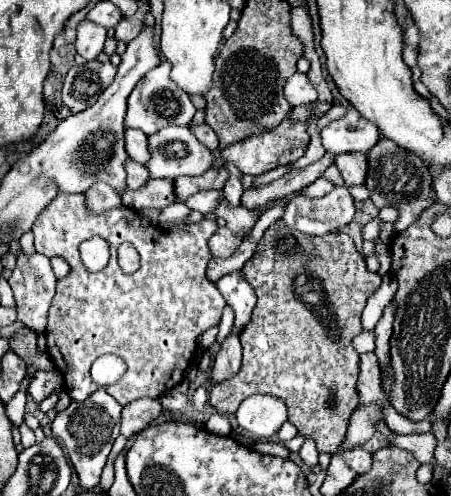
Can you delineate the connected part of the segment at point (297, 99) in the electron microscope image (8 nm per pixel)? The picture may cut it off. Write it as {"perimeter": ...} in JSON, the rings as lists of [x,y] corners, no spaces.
{"perimeter":[[[295,72],[287,82],[285,82],[285,98],[291,106],[297,106],[297,104],[311,104],[317,100],[317,92],[313,88],[313,84],[307,80],[305,74],[301,72]]]}

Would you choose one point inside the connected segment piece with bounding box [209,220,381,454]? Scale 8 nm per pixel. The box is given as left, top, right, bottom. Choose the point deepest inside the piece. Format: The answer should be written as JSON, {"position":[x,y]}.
{"position":[297,347]}

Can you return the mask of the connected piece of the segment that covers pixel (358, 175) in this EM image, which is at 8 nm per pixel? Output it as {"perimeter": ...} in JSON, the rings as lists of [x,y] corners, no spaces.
{"perimeter":[[[351,152],[351,154],[339,154],[335,160],[335,166],[339,168],[343,180],[347,186],[353,184],[365,184],[365,168],[367,168],[367,154],[363,152]]]}

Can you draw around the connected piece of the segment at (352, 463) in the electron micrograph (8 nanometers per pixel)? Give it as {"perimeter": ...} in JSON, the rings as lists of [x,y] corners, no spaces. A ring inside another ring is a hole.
{"perimeter":[[[361,446],[349,448],[343,452],[343,460],[347,462],[347,466],[351,470],[355,470],[357,474],[365,474],[371,468],[371,454],[367,450],[363,450]]]}

